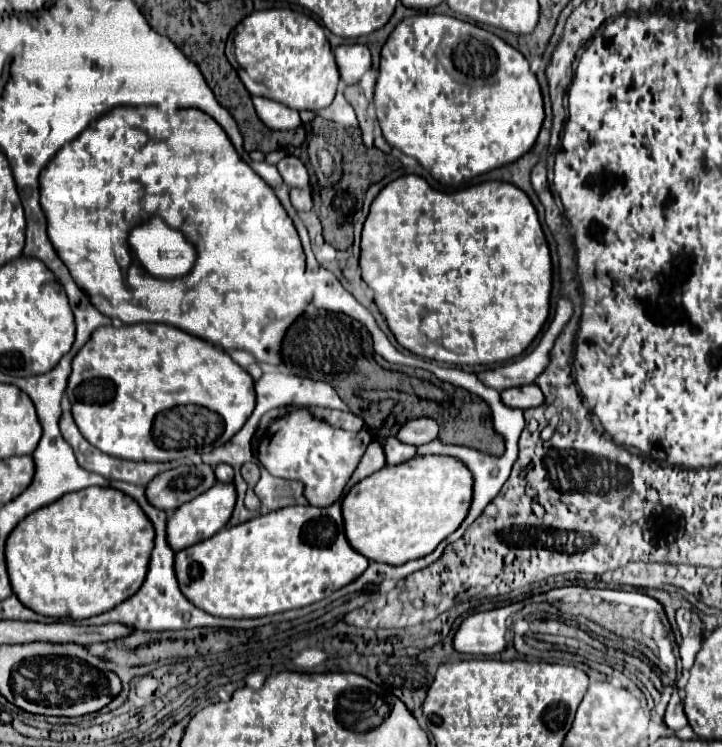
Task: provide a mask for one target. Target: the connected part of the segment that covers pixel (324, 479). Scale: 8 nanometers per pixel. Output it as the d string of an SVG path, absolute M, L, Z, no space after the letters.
M297 409L281 417L269 429L269 435L259 443L259 461L275 477L301 481L305 485L307 501L315 507L323 507L339 499L345 483L359 465L371 441L373 433L369 429L359 433L333 429L327 423L313 419L305 409Z

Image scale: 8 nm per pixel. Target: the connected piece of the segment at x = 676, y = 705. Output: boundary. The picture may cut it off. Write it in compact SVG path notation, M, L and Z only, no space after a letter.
M677 691L673 693L673 697L671 697L669 705L667 705L665 723L667 723L667 727L673 729L673 731L679 731L679 729L683 729L683 727L687 725L687 715L685 715L685 711L683 711L683 703L681 703Z

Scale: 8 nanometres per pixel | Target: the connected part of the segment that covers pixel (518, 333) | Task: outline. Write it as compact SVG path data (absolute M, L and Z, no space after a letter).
M405 175L395 179L371 203L369 217L363 225L363 235L361 235L359 265L361 265L363 281L375 291L375 303L385 313L389 329L393 331L399 345L409 349L413 355L427 357L439 363L475 367L475 365L493 365L493 363L515 359L531 345L531 341L541 333L543 325L549 319L549 299L551 299L551 287L553 287L553 263L551 263L549 243L545 239L545 233L541 229L541 223L531 199L527 197L525 191L521 191L519 187L511 183L487 181L487 183L467 187L463 191L441 193L441 191L435 191L423 177L417 177L417 175Z

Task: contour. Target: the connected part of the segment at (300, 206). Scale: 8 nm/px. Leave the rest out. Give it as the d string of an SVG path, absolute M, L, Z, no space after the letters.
M291 189L291 203L297 211L311 211L313 199L309 189Z

